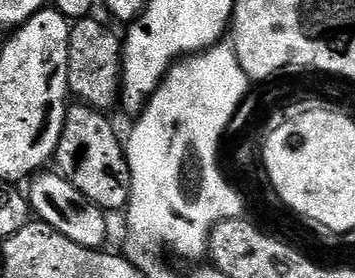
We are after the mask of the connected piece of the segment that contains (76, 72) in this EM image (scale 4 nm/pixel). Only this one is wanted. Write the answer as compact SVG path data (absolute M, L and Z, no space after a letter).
M95 17L76 19L69 33L69 77L67 85L72 96L80 104L95 107L104 113L120 102L123 81L123 45L120 36L115 36Z

